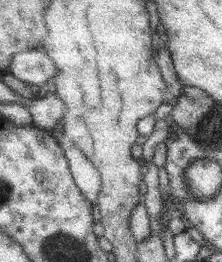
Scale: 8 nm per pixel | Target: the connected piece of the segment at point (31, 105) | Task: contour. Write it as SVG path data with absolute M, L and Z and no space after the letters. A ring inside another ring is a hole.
M48 91L47 95L36 99L23 97L18 102L32 112L36 127L49 131L54 131L58 124L64 123L64 117L66 117L66 111L68 111L68 105L56 92Z

